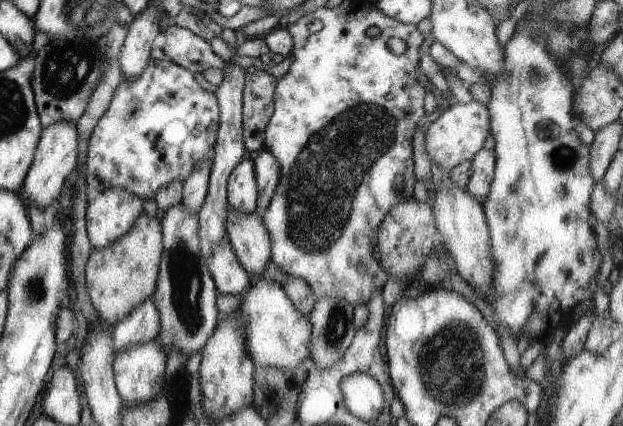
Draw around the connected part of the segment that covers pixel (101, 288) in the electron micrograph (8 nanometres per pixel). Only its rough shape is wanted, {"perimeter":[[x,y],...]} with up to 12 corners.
{"perimeter":[[160,222],[92,250],[84,285],[113,327],[153,295]]}

